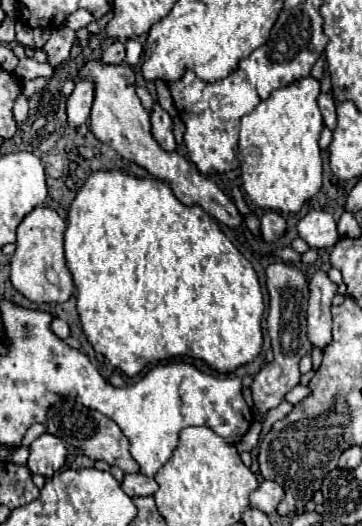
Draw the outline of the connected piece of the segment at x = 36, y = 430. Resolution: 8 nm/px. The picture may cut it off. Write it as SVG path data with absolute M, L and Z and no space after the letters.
M33 424L33 426L27 430L25 438L21 440L21 444L19 444L17 448L29 448L29 444L31 444L35 438L39 438L41 434L45 434L45 426L43 426L43 424Z

